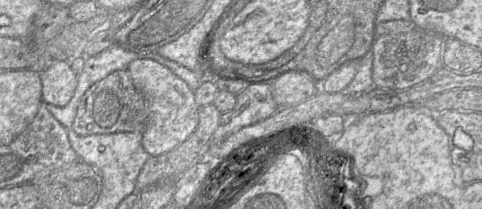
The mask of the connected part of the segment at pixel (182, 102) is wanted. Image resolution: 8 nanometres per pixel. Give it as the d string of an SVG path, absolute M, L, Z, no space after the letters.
M136 59L128 65L127 71L147 103L147 124L142 132L144 150L151 157L173 150L188 139L198 125L199 107L195 92L171 70L152 59Z

